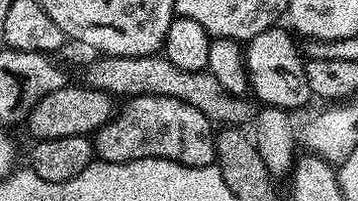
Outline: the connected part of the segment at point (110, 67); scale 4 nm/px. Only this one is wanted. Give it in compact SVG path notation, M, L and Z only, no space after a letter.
M163 53L150 56L122 56L110 57L103 55L96 63L90 65L84 72L83 83L95 90L106 91L113 96L119 96L127 100L138 96L170 96L174 100L182 100L182 104L191 104L198 108L202 116L206 116L221 127L243 127L253 121L254 106L247 97L232 95L222 88L214 76L203 70L202 72L186 72L170 64L170 60Z

